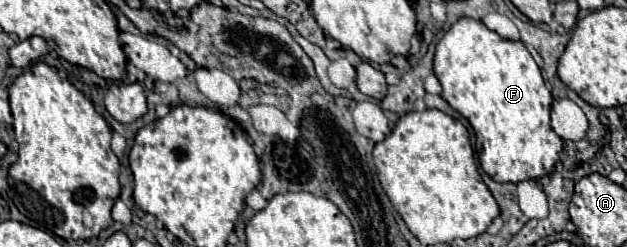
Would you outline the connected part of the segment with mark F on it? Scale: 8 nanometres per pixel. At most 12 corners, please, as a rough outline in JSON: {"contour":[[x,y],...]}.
{"contour":[[461,17],[441,97],[491,179],[553,171],[553,97],[521,41]]}

